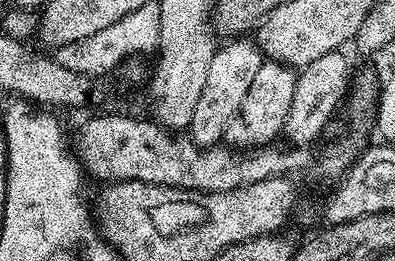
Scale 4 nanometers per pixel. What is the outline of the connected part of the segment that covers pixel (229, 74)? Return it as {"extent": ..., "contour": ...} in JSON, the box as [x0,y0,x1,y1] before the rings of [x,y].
{"extent":[190,40,265,148],"contour":[[[228,40],[217,49],[214,60],[210,60],[202,97],[198,99],[192,117],[190,137],[197,146],[207,148],[224,142],[224,133],[230,120],[238,116],[238,108],[242,108],[242,100],[250,88],[250,83],[254,81],[254,75],[258,73],[258,68],[262,68],[265,61],[259,46],[252,40]]]}

